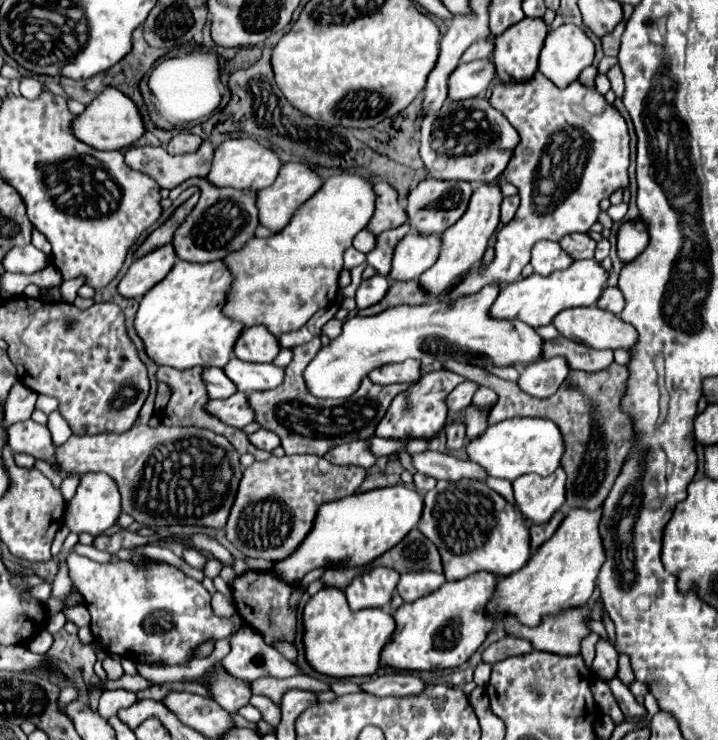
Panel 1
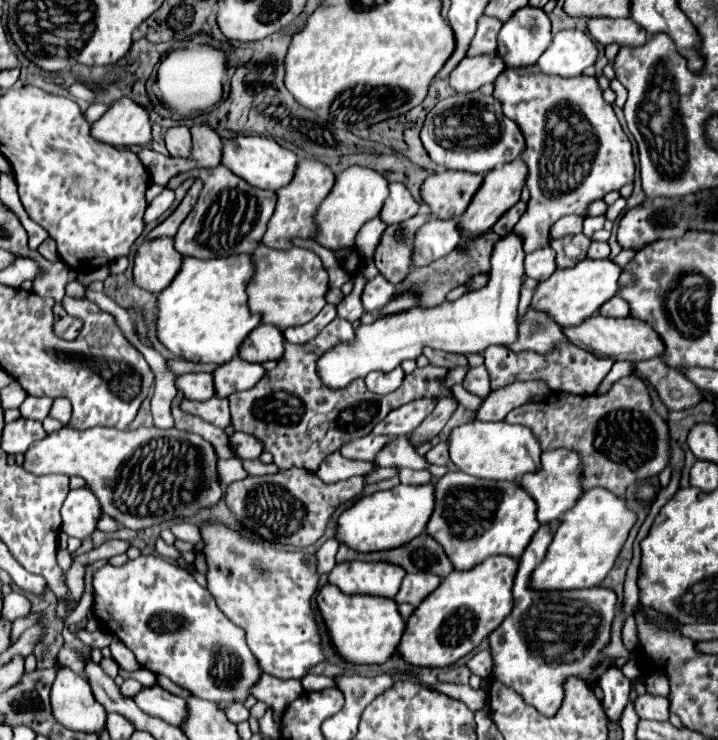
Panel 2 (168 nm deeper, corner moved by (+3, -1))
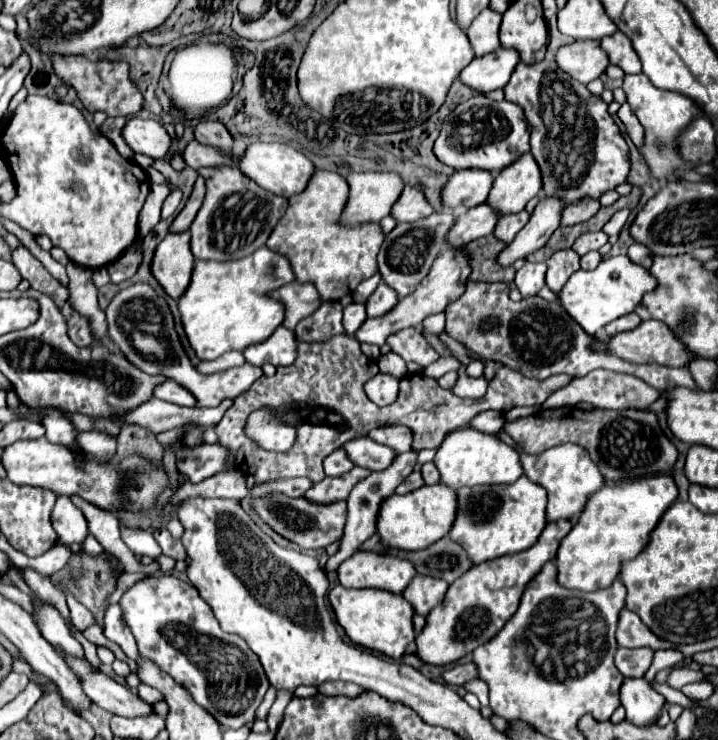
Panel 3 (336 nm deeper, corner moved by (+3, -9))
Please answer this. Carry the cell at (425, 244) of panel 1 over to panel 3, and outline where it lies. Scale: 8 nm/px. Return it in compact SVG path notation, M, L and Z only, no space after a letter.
M483 202L475 208L469 208L465 214L457 216L457 220L449 232L447 244L453 248L461 248L461 246L469 244L471 240L489 236L495 228L497 220L499 220L499 214L487 202Z

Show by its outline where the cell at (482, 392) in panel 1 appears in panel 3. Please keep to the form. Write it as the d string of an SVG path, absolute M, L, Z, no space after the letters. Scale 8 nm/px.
M461 364L461 368L457 370L457 382L451 388L451 392L459 398L481 398L487 392L487 380L481 378L471 378L465 372L465 364Z

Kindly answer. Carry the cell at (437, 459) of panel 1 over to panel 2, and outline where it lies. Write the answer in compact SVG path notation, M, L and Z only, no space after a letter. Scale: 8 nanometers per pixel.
M403 438L389 444L389 448L381 450L381 456L377 456L377 466L385 468L411 468L411 470L427 470L431 464L425 456L417 454L417 450Z

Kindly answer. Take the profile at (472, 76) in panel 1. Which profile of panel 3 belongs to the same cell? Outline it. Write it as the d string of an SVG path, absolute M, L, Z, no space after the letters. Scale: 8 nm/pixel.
M499 48L497 52L475 58L467 68L463 68L459 78L473 90L487 94L491 90L503 88L509 82L517 64L519 64L517 50Z

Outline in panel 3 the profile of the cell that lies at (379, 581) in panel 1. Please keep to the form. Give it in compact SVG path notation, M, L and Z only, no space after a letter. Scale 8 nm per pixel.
M361 550L345 560L337 574L339 582L347 588L381 588L401 594L417 570L409 560Z

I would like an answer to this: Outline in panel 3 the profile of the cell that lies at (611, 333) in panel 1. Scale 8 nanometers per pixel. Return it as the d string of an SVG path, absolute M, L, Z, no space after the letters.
M659 320L641 322L641 326L637 326L635 330L617 334L605 342L597 342L597 350L613 352L615 356L621 356L623 360L631 360L633 364L665 364L665 366L681 368L691 362L691 352L685 348L685 344L669 330L669 326L665 326Z

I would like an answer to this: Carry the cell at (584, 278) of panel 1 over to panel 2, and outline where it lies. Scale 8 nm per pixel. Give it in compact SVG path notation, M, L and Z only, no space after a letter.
M585 258L577 266L555 270L547 280L539 282L537 288L533 290L531 308L535 312L547 314L559 326L575 326L585 318L593 316L603 306L603 302L607 302L611 296L617 294L619 274L621 268L615 266L609 258L607 260Z

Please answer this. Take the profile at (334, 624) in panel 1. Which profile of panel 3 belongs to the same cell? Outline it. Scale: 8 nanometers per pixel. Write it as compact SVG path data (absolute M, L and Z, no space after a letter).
M339 584L329 592L329 600L337 614L337 622L343 626L347 636L359 646L379 650L385 656L399 660L409 642L415 640L415 630L413 630L415 610L401 594L393 594L387 590L373 590L373 588L353 590Z

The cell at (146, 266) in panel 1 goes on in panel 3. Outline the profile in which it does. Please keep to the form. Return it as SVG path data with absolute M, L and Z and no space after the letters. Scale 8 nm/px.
M169 232L157 246L153 256L153 276L171 298L179 298L189 282L195 266L195 256L189 248L189 232Z

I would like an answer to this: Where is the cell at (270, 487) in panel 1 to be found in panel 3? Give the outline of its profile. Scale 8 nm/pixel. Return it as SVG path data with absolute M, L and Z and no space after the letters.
M283 494L267 496L267 498L253 498L253 508L257 514L283 538L299 544L301 548L325 548L341 538L345 518L347 518L347 504L337 502L337 504L309 504L305 498L289 498Z

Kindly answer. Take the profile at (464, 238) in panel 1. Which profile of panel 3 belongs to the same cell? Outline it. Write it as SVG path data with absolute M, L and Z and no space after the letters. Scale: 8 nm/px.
M525 152L519 160L495 176L487 202L493 204L493 208L497 208L501 214L521 212L525 210L525 204L541 192L541 188L543 180L539 164L531 152Z

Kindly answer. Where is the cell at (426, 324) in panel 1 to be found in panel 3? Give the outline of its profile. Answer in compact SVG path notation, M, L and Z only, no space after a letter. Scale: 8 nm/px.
M543 196L531 214L531 220L523 226L523 230L519 230L519 234L505 248L505 252L501 252L499 256L501 264L505 266L515 264L529 252L539 250L549 240L549 236L559 228L563 208L565 204L561 204L559 198Z

